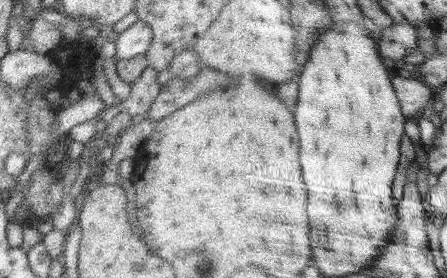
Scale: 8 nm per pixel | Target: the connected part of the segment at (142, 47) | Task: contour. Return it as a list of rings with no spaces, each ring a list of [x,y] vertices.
[[[138,18],[129,28],[119,33],[115,42],[116,55],[114,58],[134,60],[139,56],[144,57],[152,43],[151,27]]]

